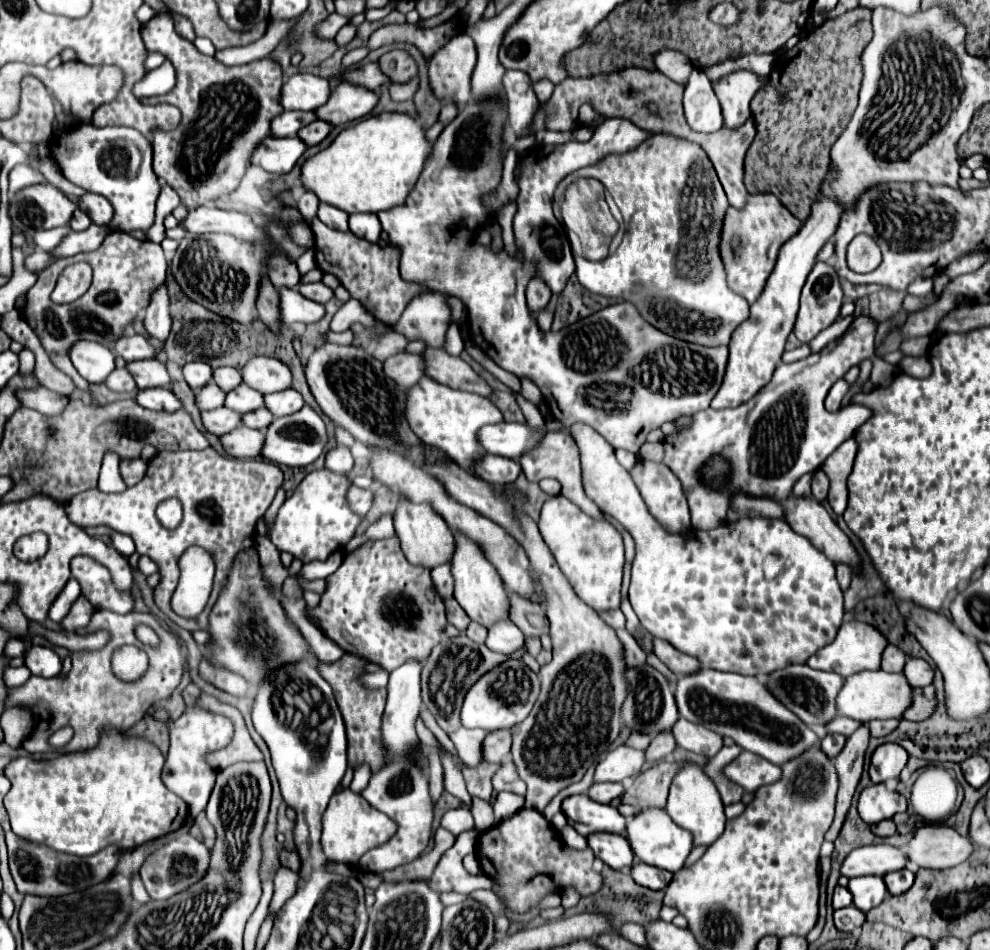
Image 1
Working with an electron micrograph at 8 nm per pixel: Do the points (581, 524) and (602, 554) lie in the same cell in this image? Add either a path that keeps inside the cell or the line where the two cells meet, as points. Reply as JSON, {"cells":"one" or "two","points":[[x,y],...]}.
{"cells":"one","points":[[590,539]]}

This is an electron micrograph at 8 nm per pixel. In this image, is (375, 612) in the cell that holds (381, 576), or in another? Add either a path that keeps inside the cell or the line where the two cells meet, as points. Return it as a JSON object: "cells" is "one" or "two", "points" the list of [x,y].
{"cells":"one","points":[[378,592]]}

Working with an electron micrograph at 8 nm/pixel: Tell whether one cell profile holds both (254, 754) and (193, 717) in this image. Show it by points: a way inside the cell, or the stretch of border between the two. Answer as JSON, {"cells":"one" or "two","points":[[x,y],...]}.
{"cells":"two","points":[[203,696],[197,702],[198,707],[212,714],[225,716],[233,724],[233,736],[229,744],[225,748],[209,753],[205,757]]}

